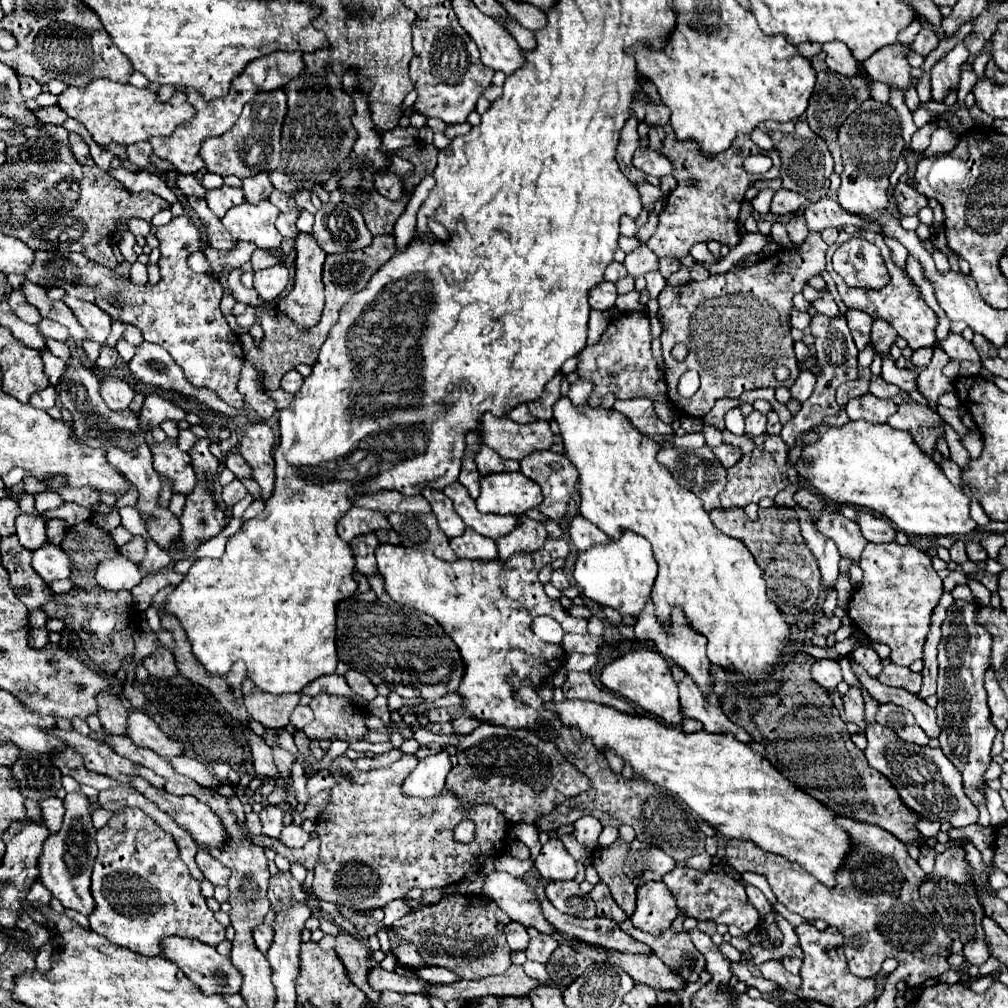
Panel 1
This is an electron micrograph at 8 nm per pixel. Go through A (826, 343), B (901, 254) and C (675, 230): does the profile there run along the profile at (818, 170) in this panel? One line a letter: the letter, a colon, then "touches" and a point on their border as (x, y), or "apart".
A: apart
B: apart
C: touches (780, 160)

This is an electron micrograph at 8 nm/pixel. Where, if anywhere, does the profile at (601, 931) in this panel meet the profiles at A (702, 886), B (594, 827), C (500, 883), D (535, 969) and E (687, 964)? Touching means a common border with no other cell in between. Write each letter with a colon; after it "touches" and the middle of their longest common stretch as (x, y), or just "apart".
A: apart
B: apart
C: touches (543, 912)
D: apart
E: touches (635, 939)

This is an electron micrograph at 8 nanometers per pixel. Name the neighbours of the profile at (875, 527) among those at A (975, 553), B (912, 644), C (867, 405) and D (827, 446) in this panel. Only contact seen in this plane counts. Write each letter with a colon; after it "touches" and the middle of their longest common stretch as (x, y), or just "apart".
A: apart
B: touches (880, 543)
C: apart
D: touches (880, 515)

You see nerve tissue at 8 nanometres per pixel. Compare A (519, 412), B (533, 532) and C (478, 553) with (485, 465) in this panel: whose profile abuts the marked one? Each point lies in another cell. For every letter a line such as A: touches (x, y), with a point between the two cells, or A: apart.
A: apart
B: apart
C: apart

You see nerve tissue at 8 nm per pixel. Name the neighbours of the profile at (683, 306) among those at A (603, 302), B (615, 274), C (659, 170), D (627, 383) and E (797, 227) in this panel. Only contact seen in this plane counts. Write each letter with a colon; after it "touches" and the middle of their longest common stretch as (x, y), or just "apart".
A: apart
B: apart
C: apart
D: touches (666, 387)
E: touches (805, 239)

